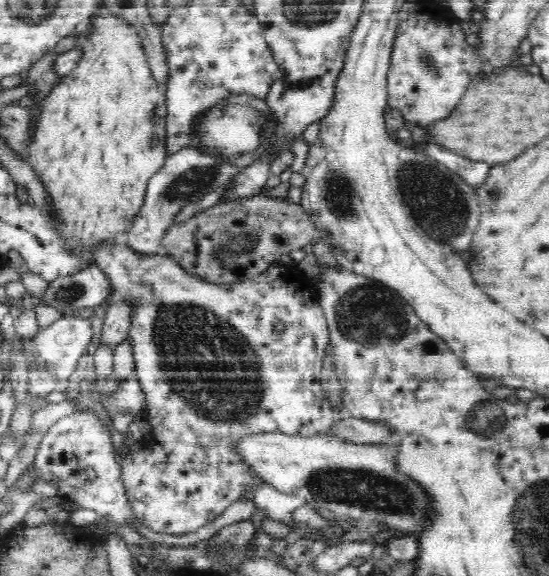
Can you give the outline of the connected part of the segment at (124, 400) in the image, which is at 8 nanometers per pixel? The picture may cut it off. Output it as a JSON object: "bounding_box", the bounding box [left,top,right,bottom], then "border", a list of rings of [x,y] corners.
{"bounding_box":[105,377,148,416],"border":[[[131,377],[122,383],[118,382],[118,385],[117,390],[105,398],[105,404],[109,404],[113,408],[111,416],[115,416],[119,412],[131,412],[133,416],[137,416],[139,412],[143,412],[148,402],[138,380]]]}

